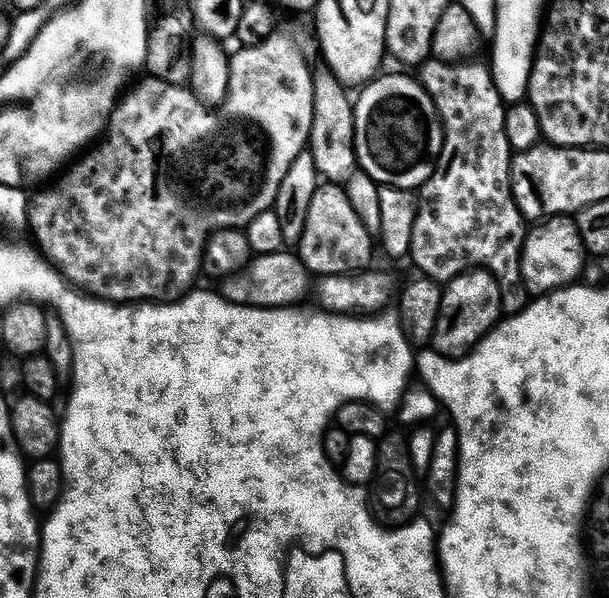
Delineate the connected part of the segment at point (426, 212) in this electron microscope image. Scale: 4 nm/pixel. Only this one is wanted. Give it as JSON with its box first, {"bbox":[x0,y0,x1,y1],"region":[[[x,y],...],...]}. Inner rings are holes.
{"bbox":[411,57,529,285],"region":[[[431,57],[417,72],[417,78],[435,102],[439,121],[443,124],[443,148],[433,164],[429,181],[417,195],[419,208],[417,221],[413,225],[411,255],[416,268],[426,278],[434,279],[440,285],[450,283],[462,271],[485,269],[487,259],[495,259],[495,263],[499,263],[499,259],[503,259],[503,263],[511,263],[511,259],[522,259],[523,243],[529,230],[519,200],[511,188],[513,152],[509,137],[505,137],[507,107],[495,87],[495,77],[490,66],[486,62],[465,62],[469,61]]]}

